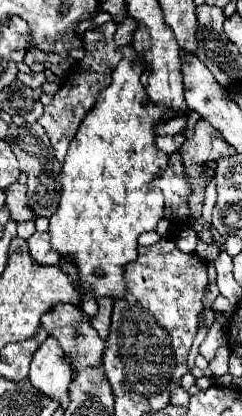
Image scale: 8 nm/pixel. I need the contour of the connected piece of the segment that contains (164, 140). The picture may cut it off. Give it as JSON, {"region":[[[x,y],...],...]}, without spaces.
{"region":[[[178,132],[174,136],[156,136],[156,144],[158,144],[158,150],[162,150],[164,154],[174,154],[178,152],[178,148],[184,144],[184,136]]]}

